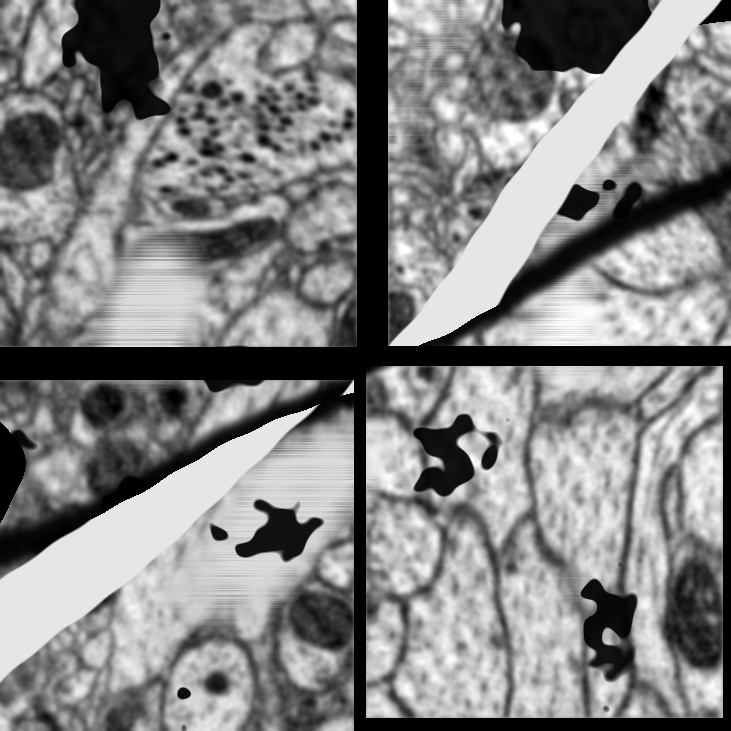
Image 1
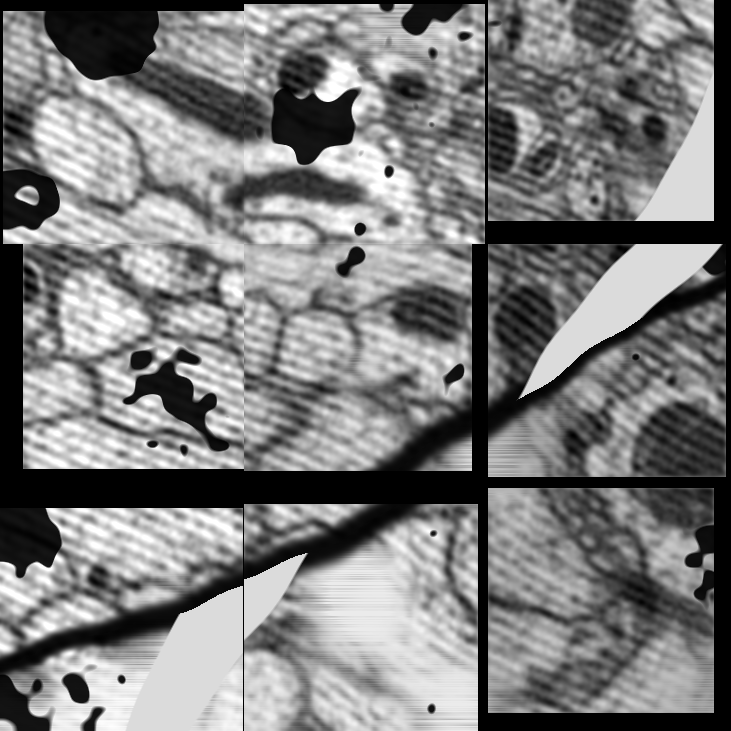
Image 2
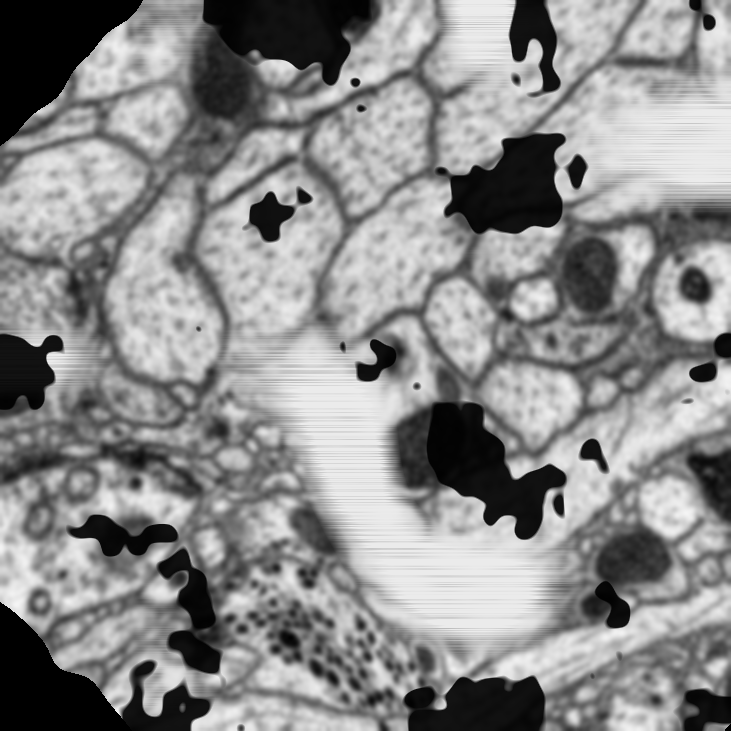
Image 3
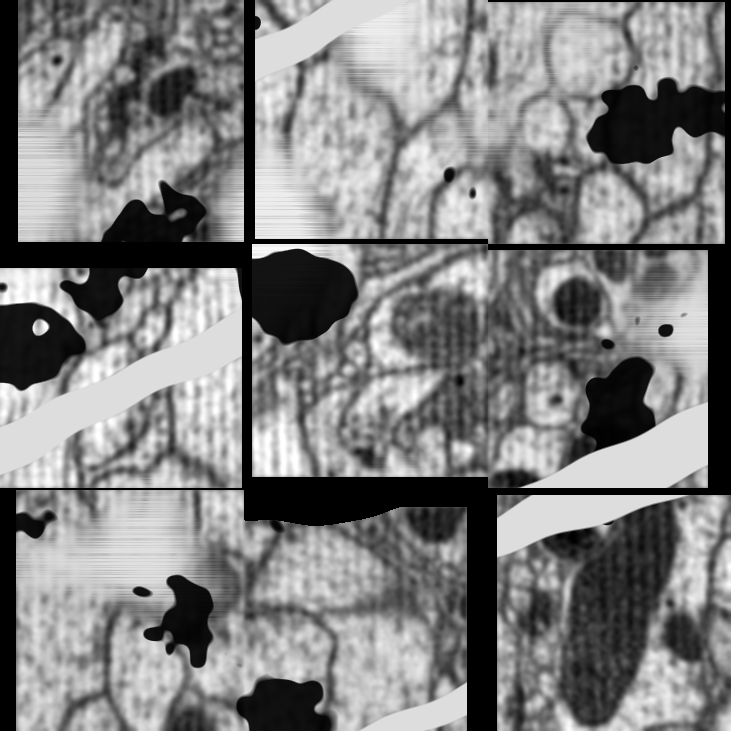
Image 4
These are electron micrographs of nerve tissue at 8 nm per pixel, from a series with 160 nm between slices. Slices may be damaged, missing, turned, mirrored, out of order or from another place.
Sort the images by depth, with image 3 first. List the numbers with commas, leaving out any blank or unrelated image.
3, 1, 2, 4

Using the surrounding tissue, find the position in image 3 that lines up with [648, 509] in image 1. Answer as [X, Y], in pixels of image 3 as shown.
[333, 90]

